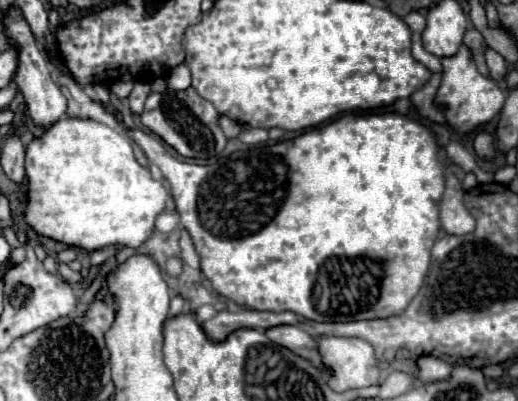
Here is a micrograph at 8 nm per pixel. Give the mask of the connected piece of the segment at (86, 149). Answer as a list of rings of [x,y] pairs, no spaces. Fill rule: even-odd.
[[[61,118],[57,124],[47,128],[41,138],[35,138],[27,146],[25,172],[29,178],[27,224],[37,234],[89,252],[105,246],[139,248],[153,234],[157,216],[165,212],[167,188],[163,180],[155,178],[147,166],[141,166],[135,160],[133,146],[119,130],[95,120]]]

